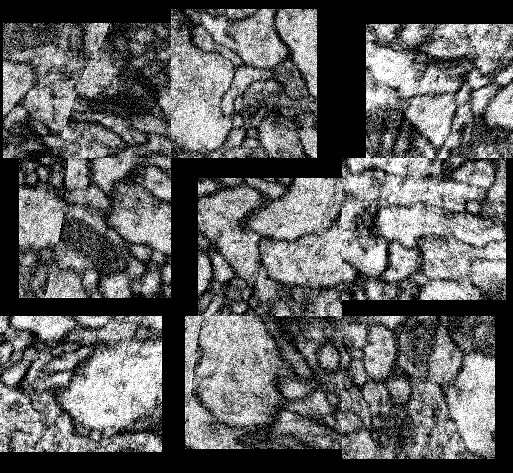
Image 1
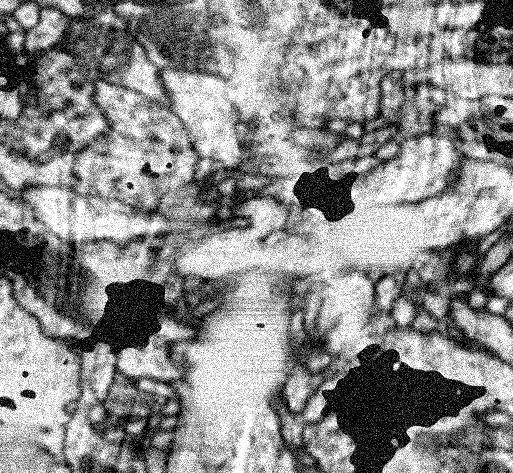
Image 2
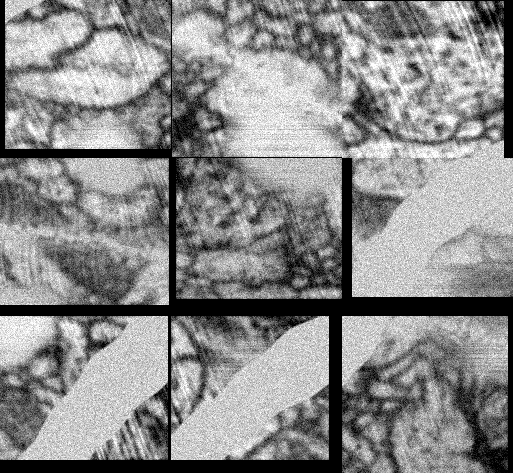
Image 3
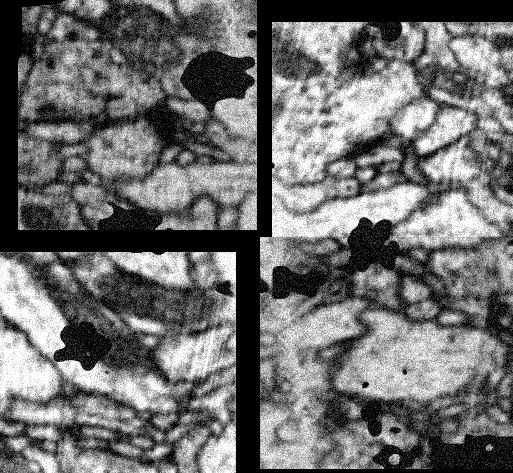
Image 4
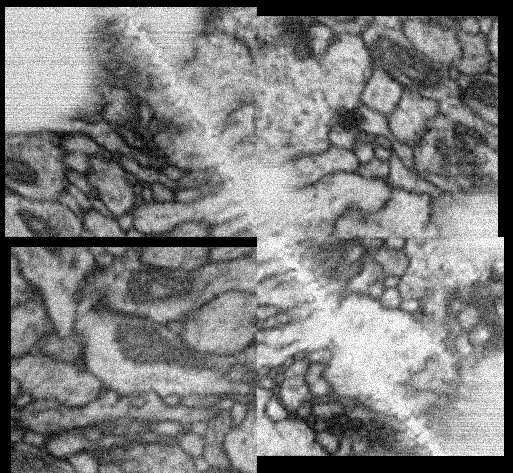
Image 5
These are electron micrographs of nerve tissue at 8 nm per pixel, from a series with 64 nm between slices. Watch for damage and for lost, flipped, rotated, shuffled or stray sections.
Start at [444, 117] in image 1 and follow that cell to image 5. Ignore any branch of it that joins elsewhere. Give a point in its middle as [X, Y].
[184, 251]

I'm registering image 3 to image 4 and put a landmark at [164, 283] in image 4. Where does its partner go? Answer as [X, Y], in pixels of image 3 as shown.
[144, 223]

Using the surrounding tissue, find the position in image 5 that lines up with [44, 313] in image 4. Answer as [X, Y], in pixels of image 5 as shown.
[94, 337]

